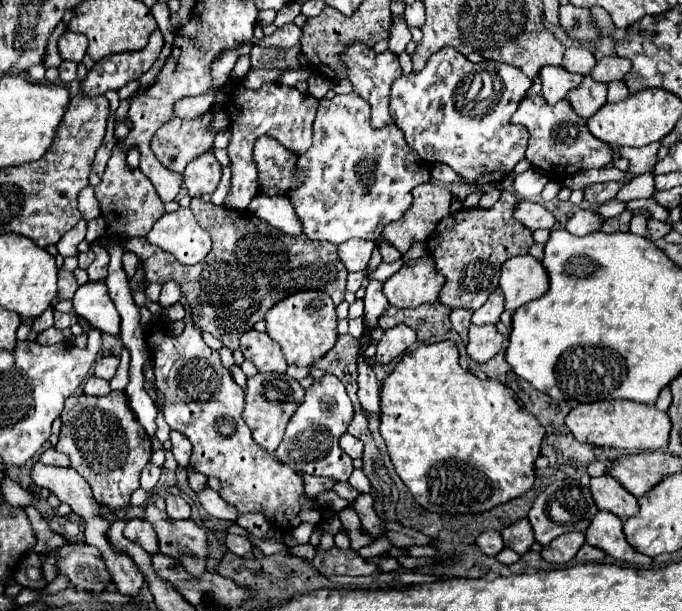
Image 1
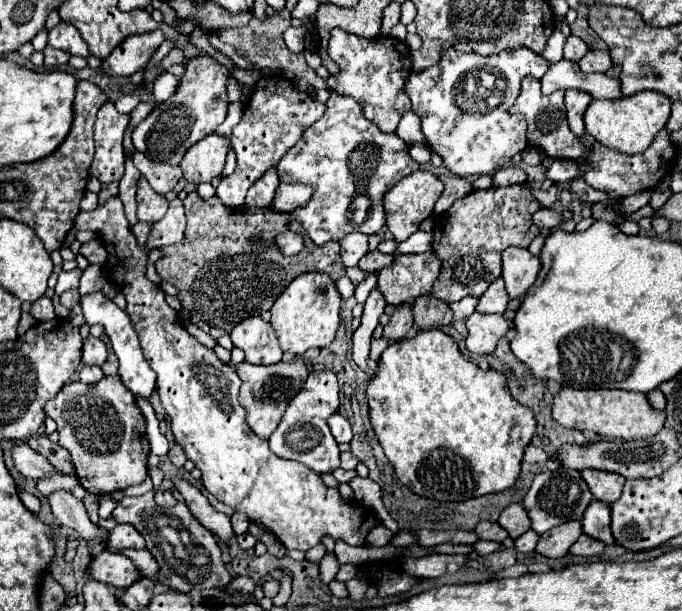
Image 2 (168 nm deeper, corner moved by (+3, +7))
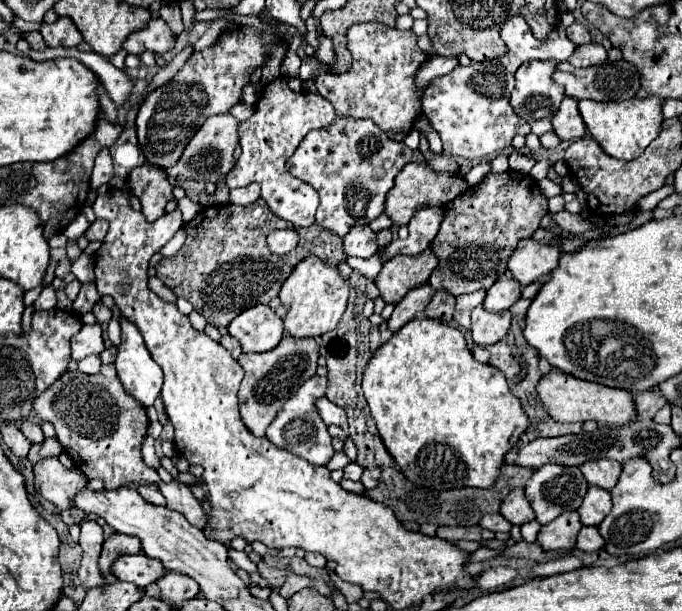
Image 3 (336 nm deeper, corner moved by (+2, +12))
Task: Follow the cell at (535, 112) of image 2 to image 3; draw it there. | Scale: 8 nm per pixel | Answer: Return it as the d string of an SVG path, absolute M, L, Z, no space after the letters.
M548 60L548 62L524 62L516 70L516 88L510 96L510 104L516 110L516 114L524 118L530 124L532 132L538 136L542 136L544 132L554 132L550 120L554 118L554 112L558 112L558 106L564 100L562 86L552 82L554 68L556 68L556 62Z

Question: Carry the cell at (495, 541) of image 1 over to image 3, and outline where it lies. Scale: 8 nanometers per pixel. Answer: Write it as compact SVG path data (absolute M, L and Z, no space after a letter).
M486 514L486 516L482 516L482 520L480 520L480 526L482 528L488 528L488 530L492 530L492 532L510 532L510 528L512 528L512 524L502 516L502 514Z

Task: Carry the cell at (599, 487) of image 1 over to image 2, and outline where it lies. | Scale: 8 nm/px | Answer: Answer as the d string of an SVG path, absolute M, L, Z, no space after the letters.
M585 469L585 471L581 471L581 477L587 481L595 499L601 499L605 503L613 503L613 501L617 501L617 497L621 497L625 477L621 477L619 473Z

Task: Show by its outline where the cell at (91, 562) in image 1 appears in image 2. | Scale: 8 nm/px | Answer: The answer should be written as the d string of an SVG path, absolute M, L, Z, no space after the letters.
M101 551L95 559L91 559L89 573L91 577L97 577L97 581L119 589L127 589L143 577L131 559L127 559L121 553L109 551Z

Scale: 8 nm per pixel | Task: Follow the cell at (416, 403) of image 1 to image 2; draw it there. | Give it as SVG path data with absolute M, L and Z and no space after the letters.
M439 329L417 331L415 337L391 343L381 353L379 371L369 379L365 393L373 431L397 479L413 493L439 501L463 501L511 487L537 423L531 409L519 405L505 387L503 373L483 371L463 359L457 343Z

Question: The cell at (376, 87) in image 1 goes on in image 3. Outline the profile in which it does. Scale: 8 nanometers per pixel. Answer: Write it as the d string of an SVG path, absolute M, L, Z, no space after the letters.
M368 22L368 24L356 24L348 28L348 44L346 48L350 50L354 62L348 72L334 76L334 74L320 74L316 78L316 88L318 92L332 102L334 110L338 114L348 114L354 118L370 118L374 120L392 140L404 140L406 134L412 130L414 120L420 116L420 100L414 90L414 74L420 68L420 64L428 58L416 44L416 34L412 30L394 30L384 24Z

